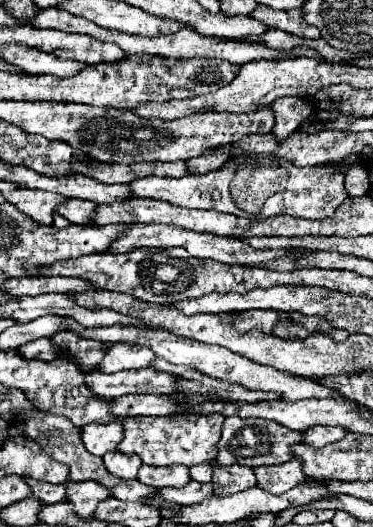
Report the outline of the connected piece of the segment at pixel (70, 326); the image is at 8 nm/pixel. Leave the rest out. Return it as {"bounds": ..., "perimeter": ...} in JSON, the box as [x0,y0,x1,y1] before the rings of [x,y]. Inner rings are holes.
{"bounds":[63,318,343,402],"perimeter":[[[65,318],[63,320],[63,330],[73,330],[75,334],[79,334],[79,338],[89,338],[89,340],[97,340],[97,342],[105,342],[105,344],[115,344],[115,342],[127,342],[127,344],[135,344],[135,346],[147,346],[155,352],[157,358],[163,358],[167,362],[173,364],[185,364],[189,368],[195,368],[203,374],[209,374],[211,378],[219,378],[219,380],[227,380],[227,382],[237,382],[241,386],[247,386],[251,390],[265,390],[265,392],[279,392],[283,394],[283,400],[287,402],[297,402],[297,400],[305,400],[305,398],[343,398],[339,392],[317,384],[315,380],[309,378],[299,378],[295,374],[287,374],[281,370],[275,370],[273,366],[263,366],[257,362],[251,362],[249,358],[243,358],[227,348],[221,346],[207,346],[195,340],[187,340],[187,338],[179,338],[171,332],[165,330],[139,330],[135,326],[123,326],[123,324],[115,324],[115,326],[97,326],[97,328],[85,328],[79,326],[75,320]]]}

